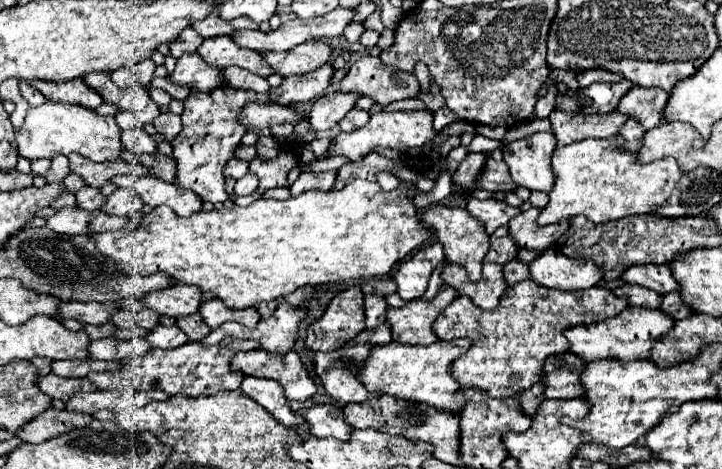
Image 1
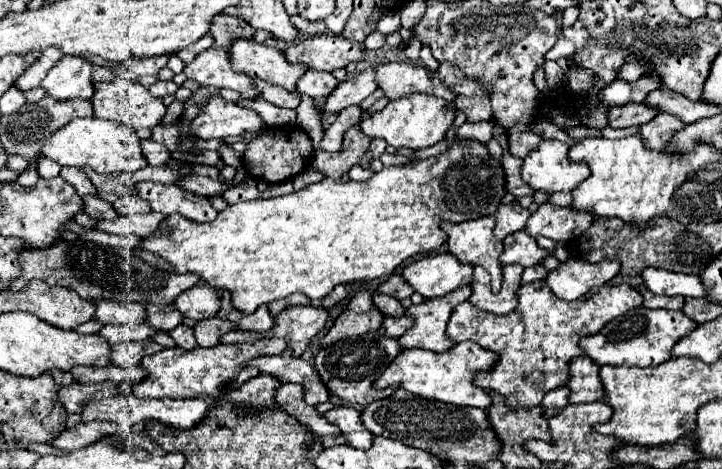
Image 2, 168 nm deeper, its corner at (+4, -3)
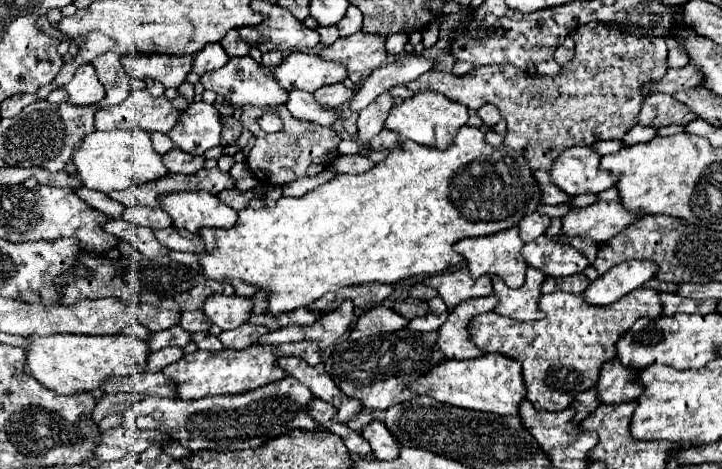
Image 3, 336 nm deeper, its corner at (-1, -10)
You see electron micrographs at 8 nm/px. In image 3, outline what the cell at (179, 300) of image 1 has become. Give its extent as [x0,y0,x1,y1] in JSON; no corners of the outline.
[203,295,253,329]

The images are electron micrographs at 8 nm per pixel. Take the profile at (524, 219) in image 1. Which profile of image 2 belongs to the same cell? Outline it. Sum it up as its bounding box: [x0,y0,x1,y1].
[524,204,594,242]

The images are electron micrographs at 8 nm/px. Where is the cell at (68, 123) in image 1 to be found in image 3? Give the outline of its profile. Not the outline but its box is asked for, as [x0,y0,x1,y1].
[73,127,169,193]

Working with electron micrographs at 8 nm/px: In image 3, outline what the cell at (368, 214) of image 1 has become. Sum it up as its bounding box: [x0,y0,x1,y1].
[199,125,541,315]

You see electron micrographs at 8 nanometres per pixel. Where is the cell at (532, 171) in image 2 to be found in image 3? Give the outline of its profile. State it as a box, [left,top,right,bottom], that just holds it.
[551,147,619,195]

